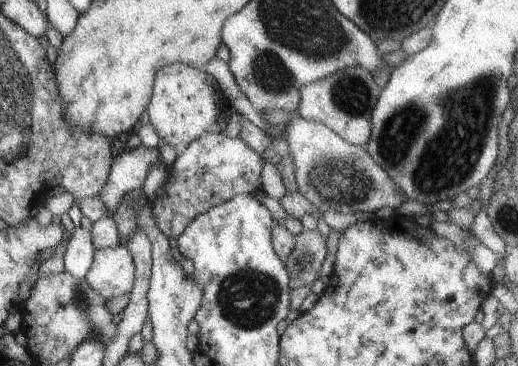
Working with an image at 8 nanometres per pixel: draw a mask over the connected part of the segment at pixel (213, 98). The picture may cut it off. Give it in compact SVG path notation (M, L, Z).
M174 63L162 67L155 74L153 94L146 111L149 115L149 122L152 123L160 138L174 147L182 148L190 144L195 138L200 138L209 132L224 132L226 124L228 124L226 122L228 120L228 114L226 114L228 110L221 109L224 106L230 106L230 104L226 96L222 94L222 88L220 88L220 84L214 76L187 64Z

